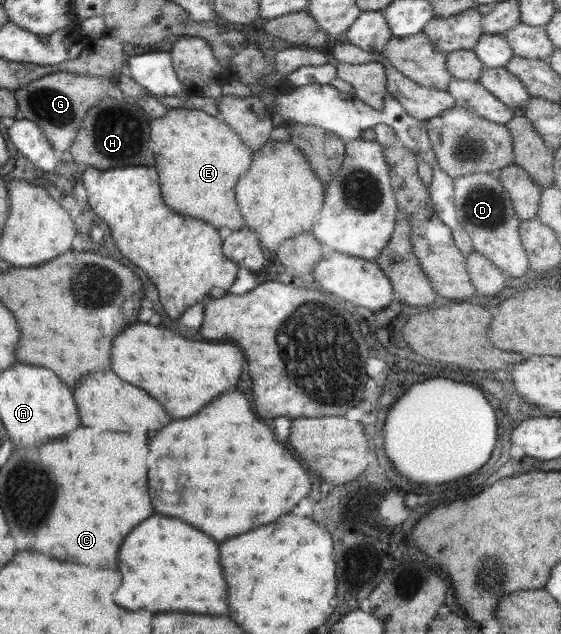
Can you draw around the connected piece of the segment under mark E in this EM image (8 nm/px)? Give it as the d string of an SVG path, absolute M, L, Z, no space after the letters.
M169 108L166 114L150 120L150 142L153 158L156 160L156 172L160 178L160 194L164 204L176 214L188 214L200 218L216 228L226 226L237 231L245 226L234 196L234 185L250 166L252 152L240 140L240 137L219 117L215 118L196 109Z

